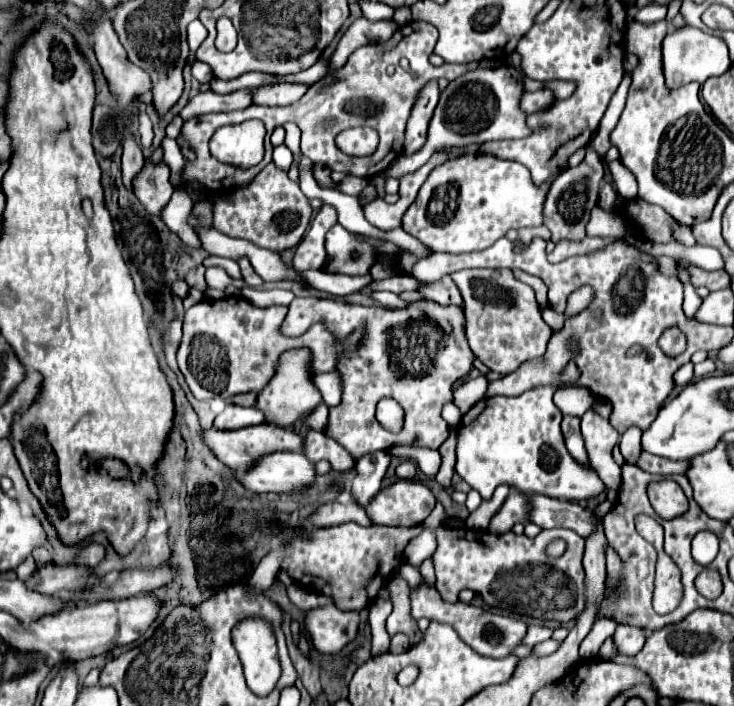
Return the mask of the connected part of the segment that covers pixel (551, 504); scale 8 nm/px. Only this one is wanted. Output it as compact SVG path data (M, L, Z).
M535 495L531 501L531 523L539 525L541 529L553 527L567 527L579 533L583 539L591 537L593 531L599 527L591 509L581 507L579 503L561 501L545 495Z

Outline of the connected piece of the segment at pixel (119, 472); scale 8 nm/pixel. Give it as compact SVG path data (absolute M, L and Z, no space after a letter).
M105 459L105 461L101 461L101 469L103 469L103 471L107 471L107 473L109 473L111 477L115 477L115 479L129 477L129 471L127 471L127 467L125 467L123 463L115 461L115 459Z

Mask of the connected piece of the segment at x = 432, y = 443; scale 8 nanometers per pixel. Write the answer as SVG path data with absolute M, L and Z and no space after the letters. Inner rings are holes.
M333 297L293 299L289 305L289 313L283 321L283 333L289 337L305 333L317 321L323 321L327 329L333 331L339 339L353 333L363 323L367 325L363 335L365 345L351 351L347 357L341 357L337 365L343 375L343 401L341 405L329 409L329 423L325 429L325 433L339 441L355 459L361 453L389 449L397 443L415 443L439 449L449 435L451 427L443 421L441 407L447 401L453 401L453 383L471 371L473 351L469 349L463 333L463 309L439 307L435 311L435 307L427 309L423 303L435 305L433 301L417 301L411 303L409 309L385 311L376 306L345 303ZM383 397L395 399L405 411L403 427L399 433L387 431L375 417L375 405Z

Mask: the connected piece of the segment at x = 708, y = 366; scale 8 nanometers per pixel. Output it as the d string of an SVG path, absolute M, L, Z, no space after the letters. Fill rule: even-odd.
M707 359L707 361L699 363L699 365L695 365L695 375L693 375L693 381L699 381L701 377L711 375L713 371L715 371L715 361L713 361L713 359Z

